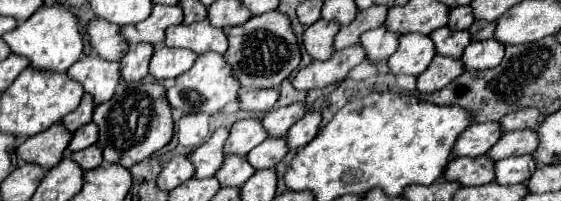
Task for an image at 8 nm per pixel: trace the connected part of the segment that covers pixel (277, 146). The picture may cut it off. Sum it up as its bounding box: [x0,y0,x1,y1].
[248,137,290,169]

